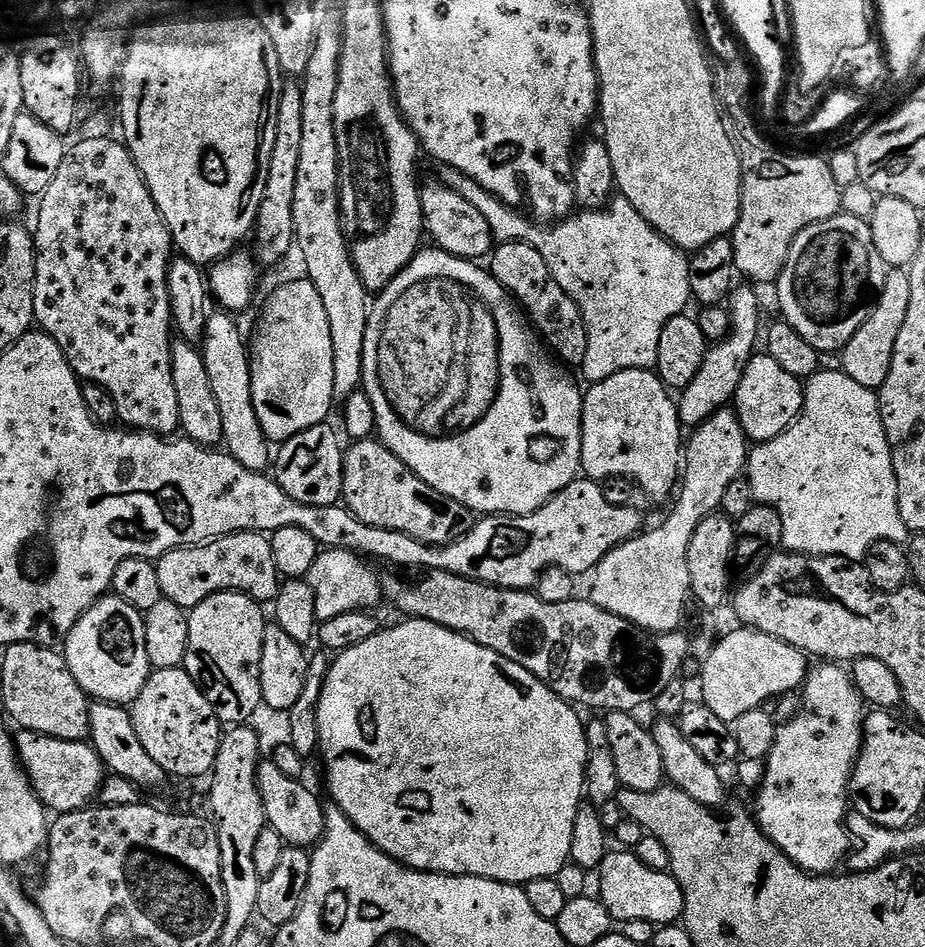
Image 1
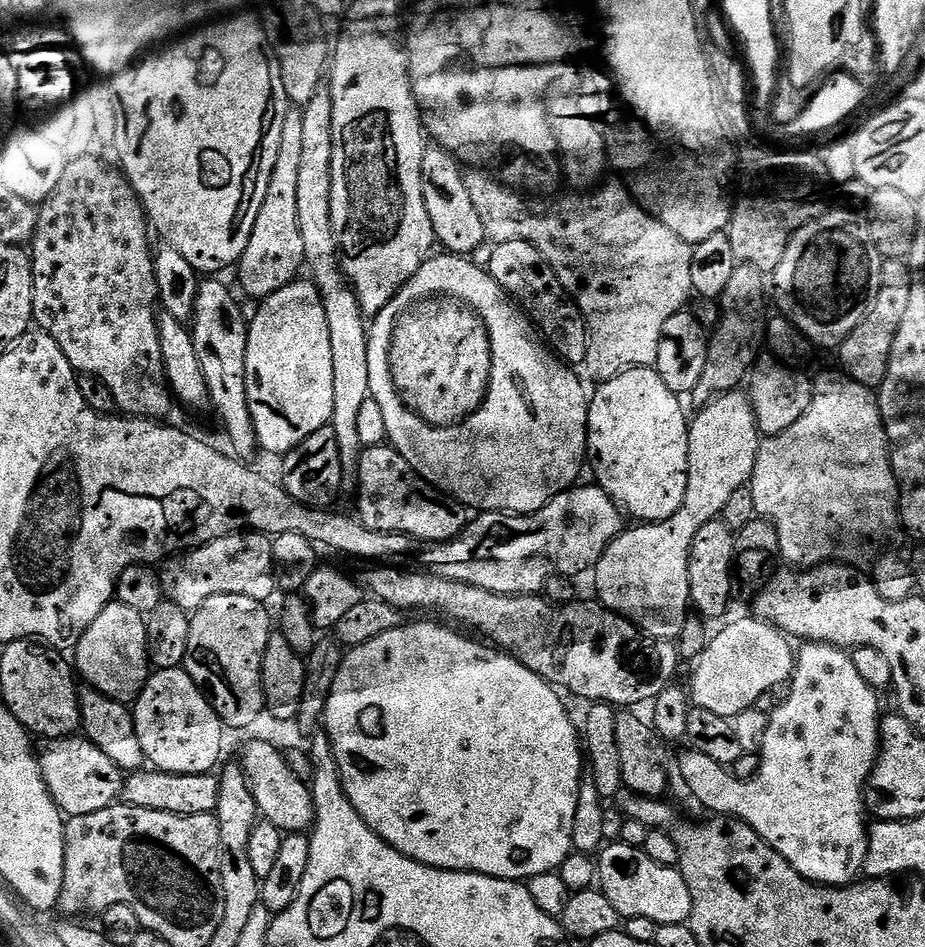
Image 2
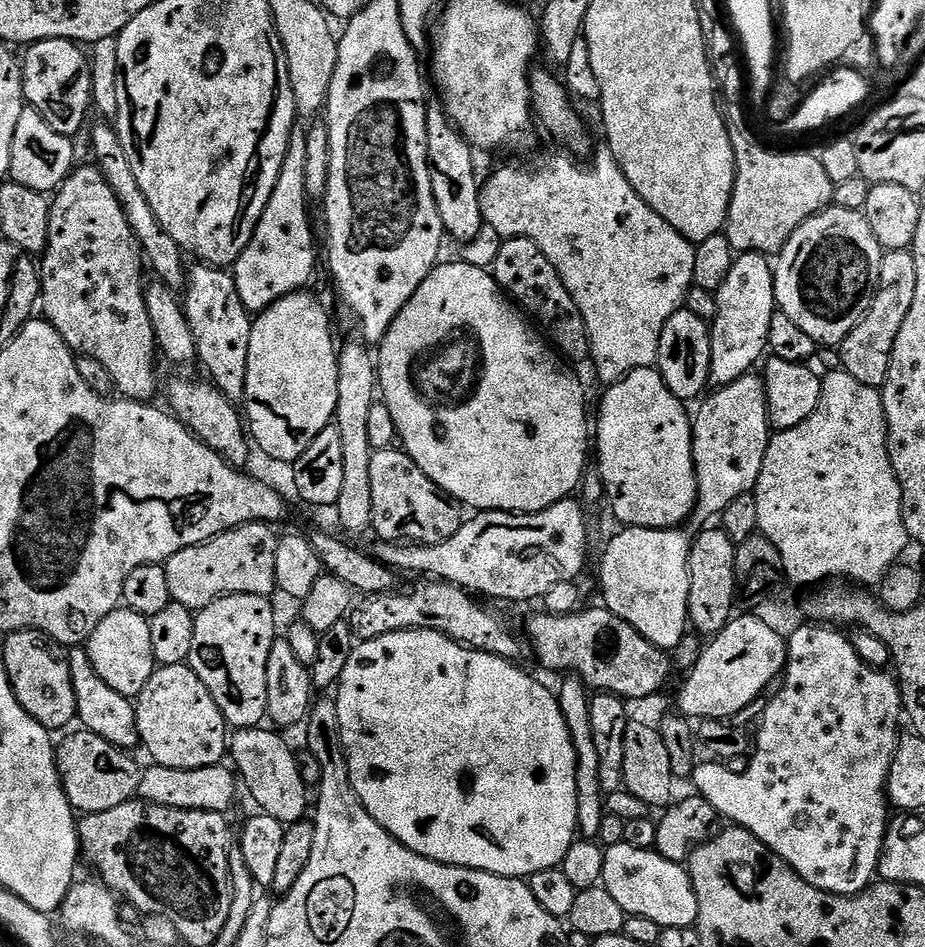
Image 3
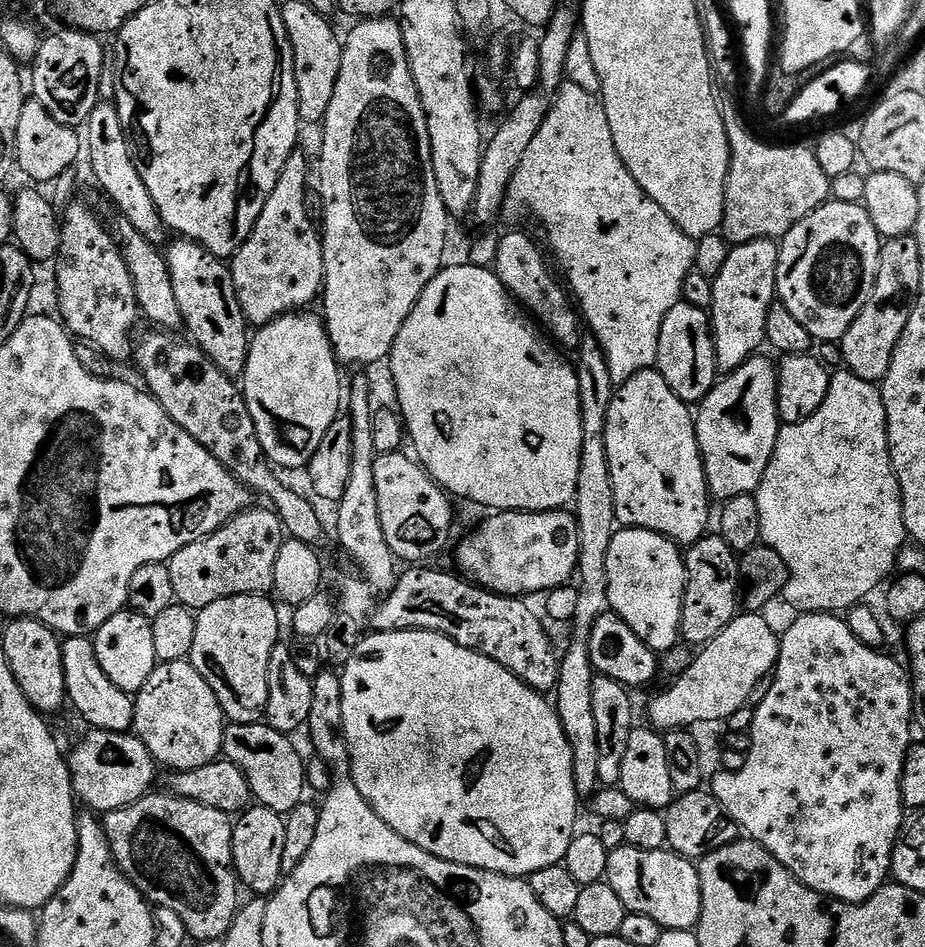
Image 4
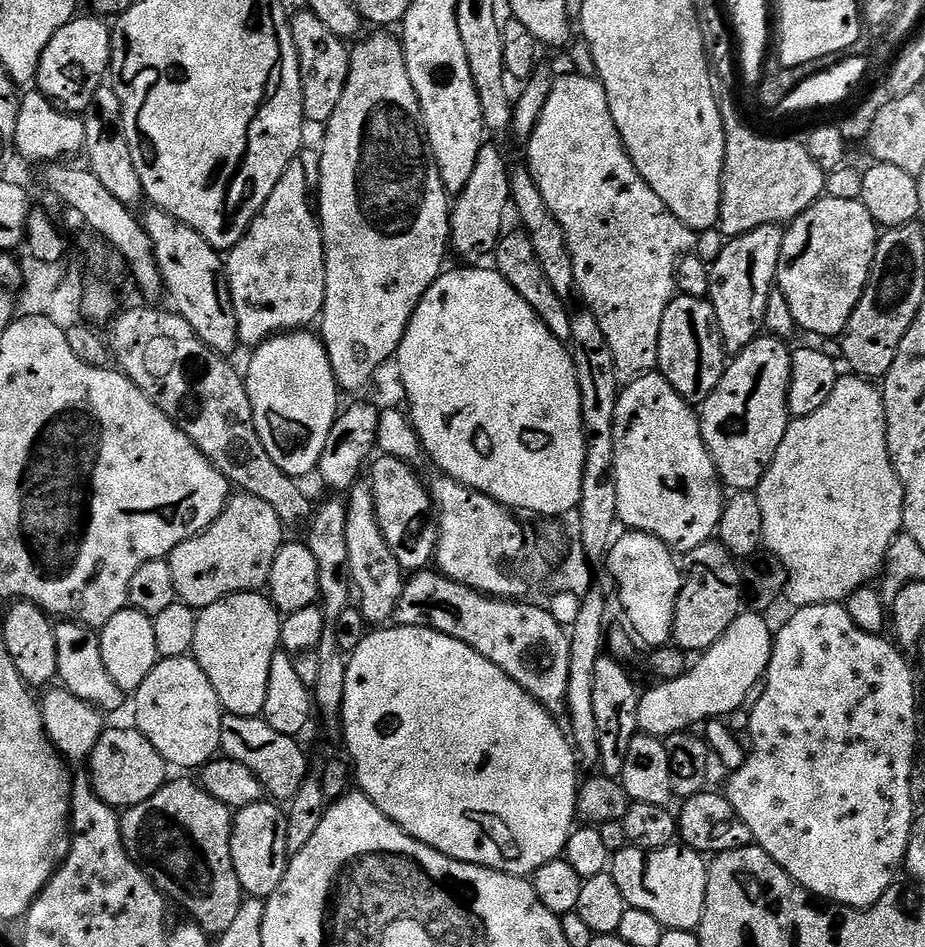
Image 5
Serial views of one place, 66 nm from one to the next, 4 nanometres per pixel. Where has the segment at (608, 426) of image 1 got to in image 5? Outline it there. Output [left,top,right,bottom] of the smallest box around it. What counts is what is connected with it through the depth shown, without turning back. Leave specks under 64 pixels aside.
[614,371,726,554]

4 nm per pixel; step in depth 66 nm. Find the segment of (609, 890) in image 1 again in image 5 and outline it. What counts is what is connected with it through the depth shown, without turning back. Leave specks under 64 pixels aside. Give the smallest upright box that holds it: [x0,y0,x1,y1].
[610,846,708,930]

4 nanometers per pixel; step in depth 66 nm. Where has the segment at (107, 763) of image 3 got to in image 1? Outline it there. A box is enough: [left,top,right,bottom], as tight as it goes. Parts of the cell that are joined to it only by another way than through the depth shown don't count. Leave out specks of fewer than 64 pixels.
[14,731,106,813]

